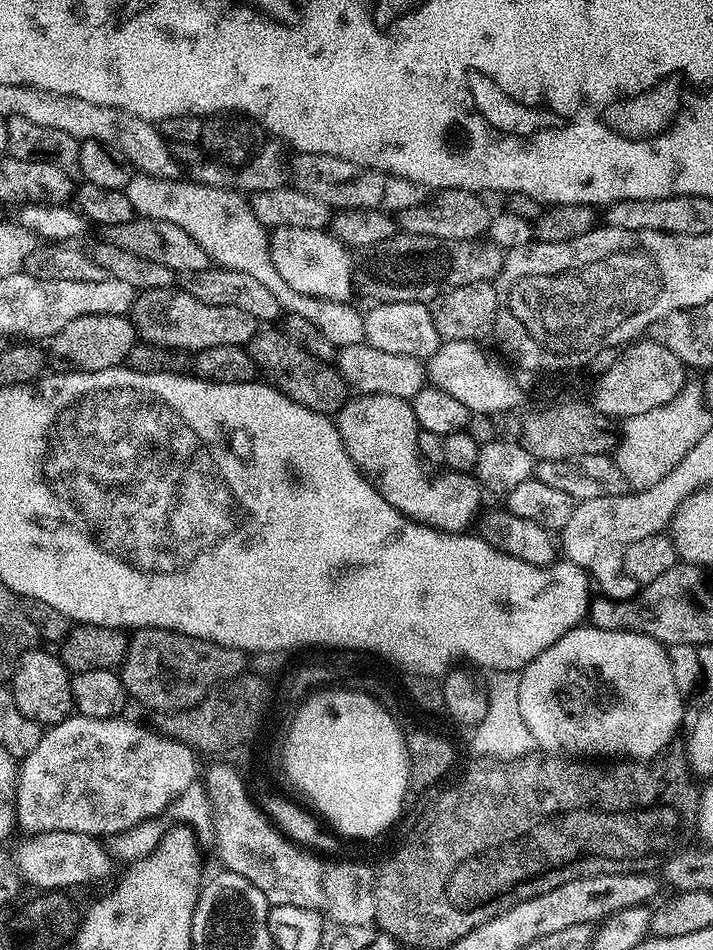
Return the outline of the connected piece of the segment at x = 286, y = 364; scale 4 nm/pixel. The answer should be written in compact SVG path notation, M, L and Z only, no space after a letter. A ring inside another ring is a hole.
M264 326L246 345L263 379L306 410L314 410L323 416L335 417L350 399L348 383L340 377L335 366L308 353L303 343L287 339L279 327Z

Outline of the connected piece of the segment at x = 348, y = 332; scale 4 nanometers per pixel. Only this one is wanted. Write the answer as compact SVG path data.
M144 173L133 175L126 191L139 217L168 221L182 227L206 250L213 265L252 275L270 290L270 294L274 294L285 313L306 318L337 349L365 343L364 312L361 309L351 308L351 303L342 300L323 300L304 294L294 290L294 286L282 278L278 266L272 261L269 229L254 218L251 203L241 193L230 188L202 187L192 180L164 180Z

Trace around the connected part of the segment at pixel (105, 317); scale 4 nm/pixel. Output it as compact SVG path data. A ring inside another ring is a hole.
M94 314L93 316L83 316L82 318L74 318L74 322L69 322L66 326L62 326L62 330L58 330L58 334L51 337L50 345L52 344L52 352L50 348L50 356L57 360L60 364L65 364L65 369L74 372L97 372L98 370L110 370L111 368L121 367L129 359L132 354L132 348L138 344L136 328L132 325L131 319L128 316L115 316L114 314Z

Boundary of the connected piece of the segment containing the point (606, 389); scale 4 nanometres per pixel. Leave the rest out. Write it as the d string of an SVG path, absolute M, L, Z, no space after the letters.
M640 338L629 343L620 354L601 374L600 381L590 397L592 407L604 416L620 416L621 421L629 420L634 414L646 414L646 410L668 404L684 389L686 365L680 361L678 354L670 354L666 346L654 342L651 338Z

